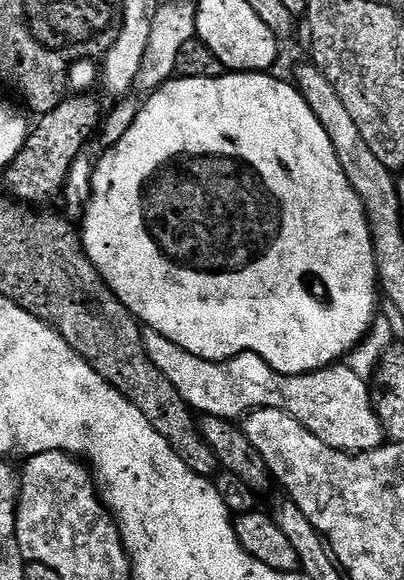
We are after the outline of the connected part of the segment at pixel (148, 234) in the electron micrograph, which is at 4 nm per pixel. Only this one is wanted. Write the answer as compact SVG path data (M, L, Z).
M225 73L216 79L173 77L151 92L145 98L148 100L145 101L144 108L141 106L137 110L134 125L130 125L126 137L122 137L122 141L118 141L118 145L107 148L100 160L98 158L95 160L92 172L92 196L82 216L82 224L84 223L82 238L85 253L98 269L100 276L106 281L106 285L115 293L118 301L122 301L122 305L127 311L131 315L135 315L147 330L162 333L162 337L174 341L174 345L178 345L186 353L194 353L194 357L219 361L221 359L232 359L236 355L243 355L245 351L249 351L258 357L262 357L266 361L266 365L270 365L278 373L283 375L305 375L311 371L320 371L324 367L333 366L337 361L343 360L348 352L353 347L357 347L360 340L367 335L368 328L371 327L373 319L378 314L378 308L376 308L376 295L378 299L376 258L374 257L372 238L370 237L368 218L364 212L364 206L358 197L358 193L354 193L346 173L342 173L342 165L338 165L338 153L334 153L334 145L330 145L330 137L326 137L326 129L322 129L318 117L314 117L310 105L306 105L306 101L295 86L291 82L283 83L282 80L275 79L274 76L275 74L272 73Z

